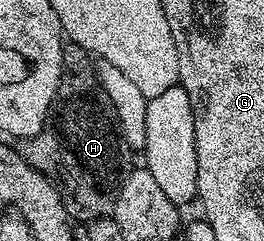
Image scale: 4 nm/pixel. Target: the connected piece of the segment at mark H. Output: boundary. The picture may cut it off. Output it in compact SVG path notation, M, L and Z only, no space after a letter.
M63 43L65 71L82 73L63 79L44 126L20 144L22 157L42 175L53 179L65 199L66 211L78 222L101 220L113 213L118 191L128 171L128 149L118 131L114 107L110 105L108 94L99 86L97 75L91 71L90 60L79 44Z

